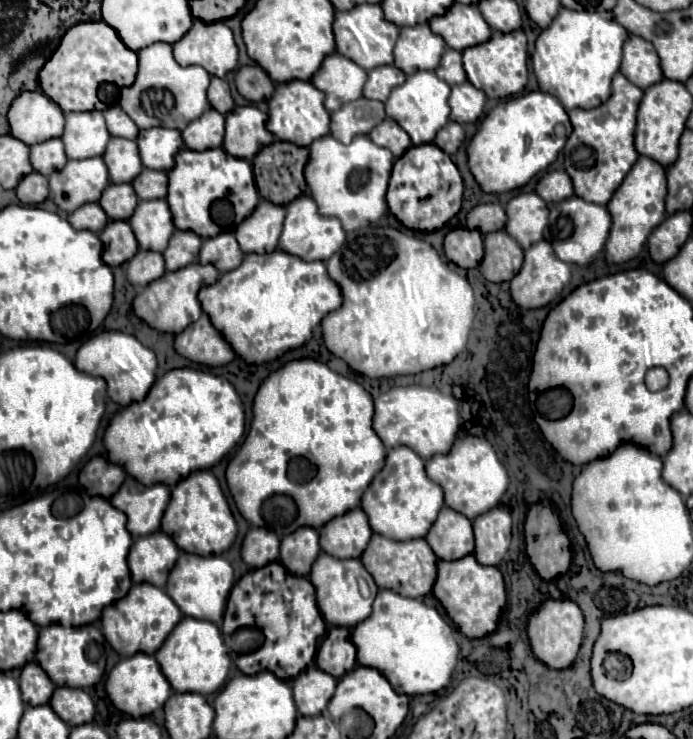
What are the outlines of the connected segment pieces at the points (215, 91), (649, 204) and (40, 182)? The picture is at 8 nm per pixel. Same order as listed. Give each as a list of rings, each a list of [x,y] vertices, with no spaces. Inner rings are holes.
[[[212,78],[208,88],[208,100],[210,100],[210,106],[220,114],[228,114],[234,108],[230,86],[222,78]]]
[[[640,156],[634,168],[624,178],[622,186],[614,192],[612,200],[608,202],[608,212],[612,214],[612,230],[604,246],[608,262],[628,262],[640,254],[650,232],[666,218],[664,198],[666,198],[666,170],[658,162]]]
[[[32,172],[16,186],[16,194],[22,204],[42,204],[48,198],[48,192],[48,178],[38,172]]]

